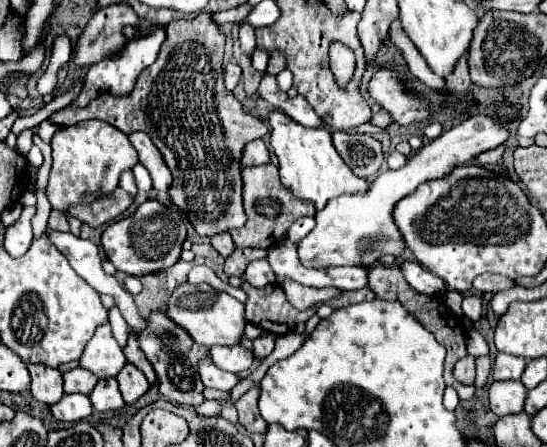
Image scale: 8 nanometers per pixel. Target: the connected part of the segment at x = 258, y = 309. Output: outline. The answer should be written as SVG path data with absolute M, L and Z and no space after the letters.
M244 283L242 289L248 293L246 319L262 329L268 329L270 333L276 333L276 335L290 333L298 321L306 321L314 315L314 306L306 311L298 311L288 301L282 287L276 283L262 289L256 289L256 287L250 287L250 283Z

